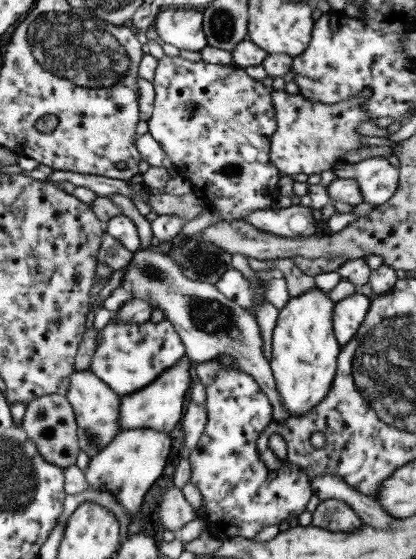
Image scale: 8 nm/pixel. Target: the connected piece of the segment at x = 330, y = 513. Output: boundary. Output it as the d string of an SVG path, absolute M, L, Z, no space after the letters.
M341 500L319 501L311 513L310 524L329 531L355 532L361 528L361 519Z

